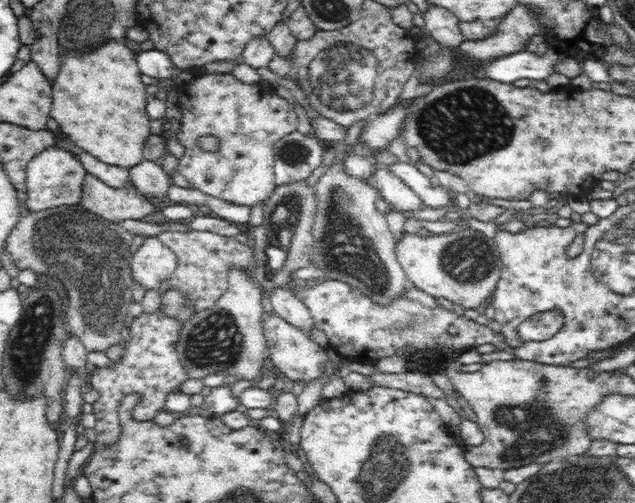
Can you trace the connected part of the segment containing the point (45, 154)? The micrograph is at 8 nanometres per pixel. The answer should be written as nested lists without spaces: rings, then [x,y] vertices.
[[[51,146],[38,153],[28,163],[25,169],[25,190],[23,194],[29,210],[40,211],[61,205],[80,204],[82,183],[88,173],[70,150]]]

